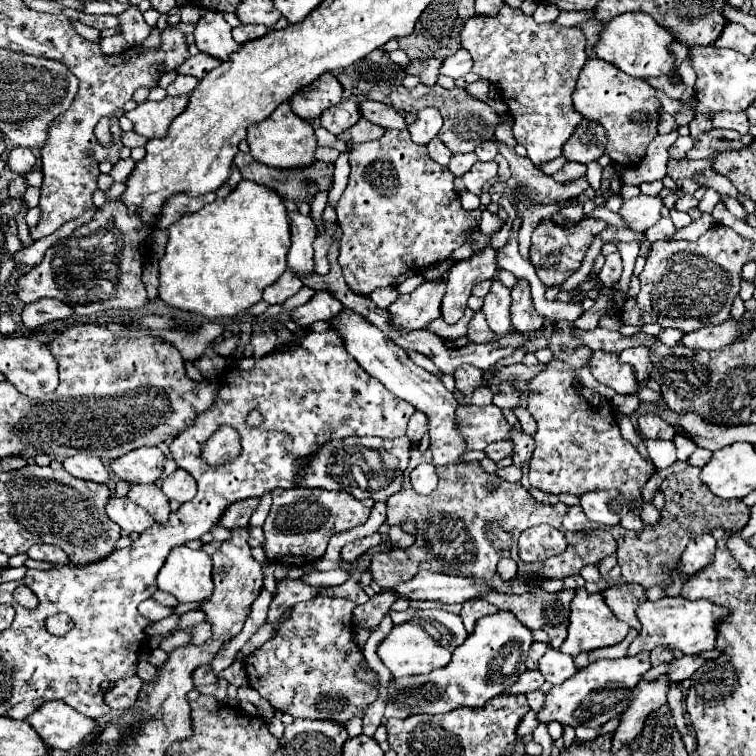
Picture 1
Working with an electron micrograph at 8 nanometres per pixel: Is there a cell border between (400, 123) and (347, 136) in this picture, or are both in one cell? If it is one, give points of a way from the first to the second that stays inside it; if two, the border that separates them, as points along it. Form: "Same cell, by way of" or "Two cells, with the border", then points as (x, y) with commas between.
Two cells, with the border (362, 116), (365, 117), (365, 119), (371, 121), (371, 123), (375, 123), (375, 125), (379, 125), (379, 127), (384, 127), (386, 130)

